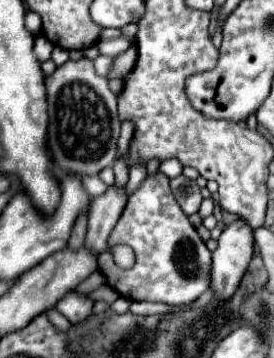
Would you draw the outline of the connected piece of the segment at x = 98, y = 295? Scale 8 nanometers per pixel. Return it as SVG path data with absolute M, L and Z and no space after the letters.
M105 284L98 288L97 290L91 292L89 294L89 297L92 299L93 302L103 300L111 305L118 299L119 294L117 294L117 292L115 292L115 290L111 288L111 286Z

